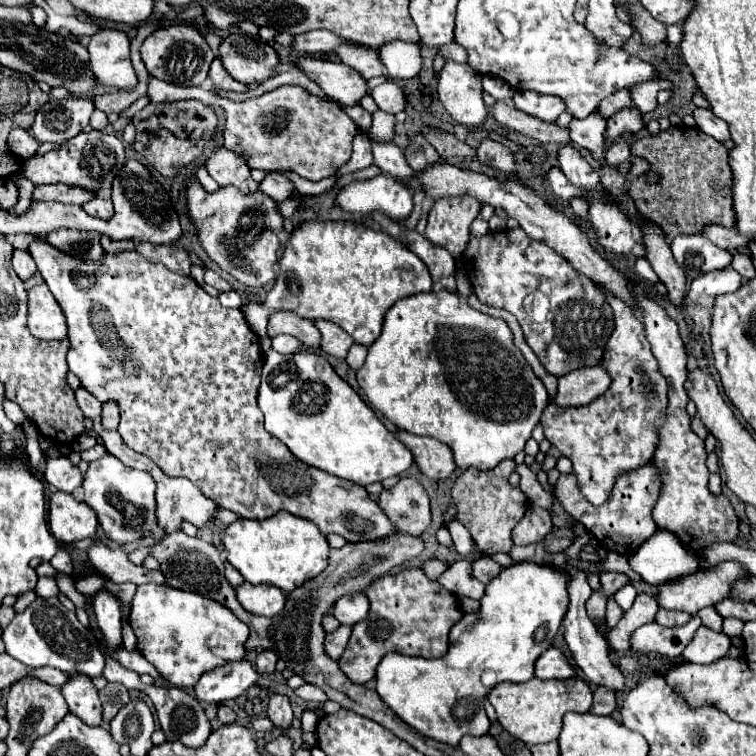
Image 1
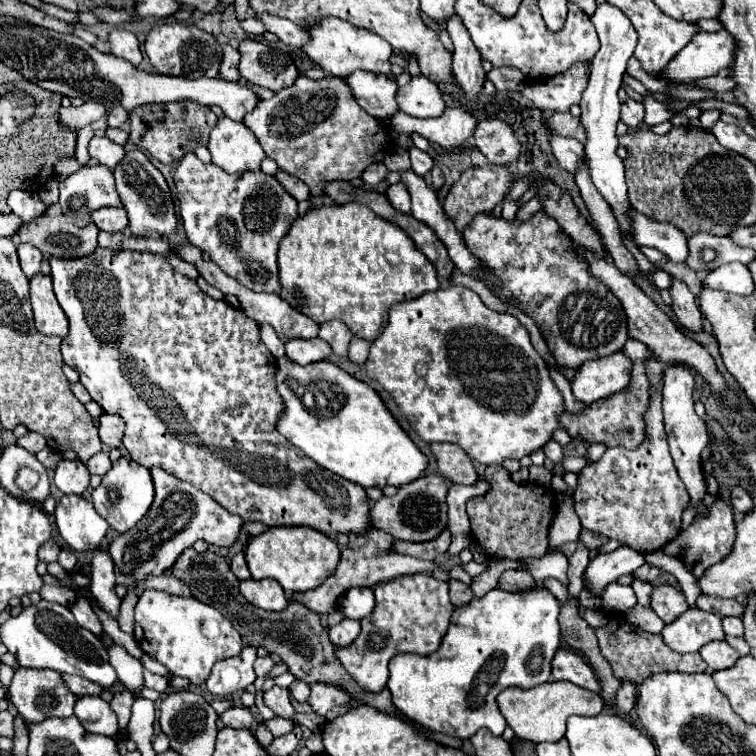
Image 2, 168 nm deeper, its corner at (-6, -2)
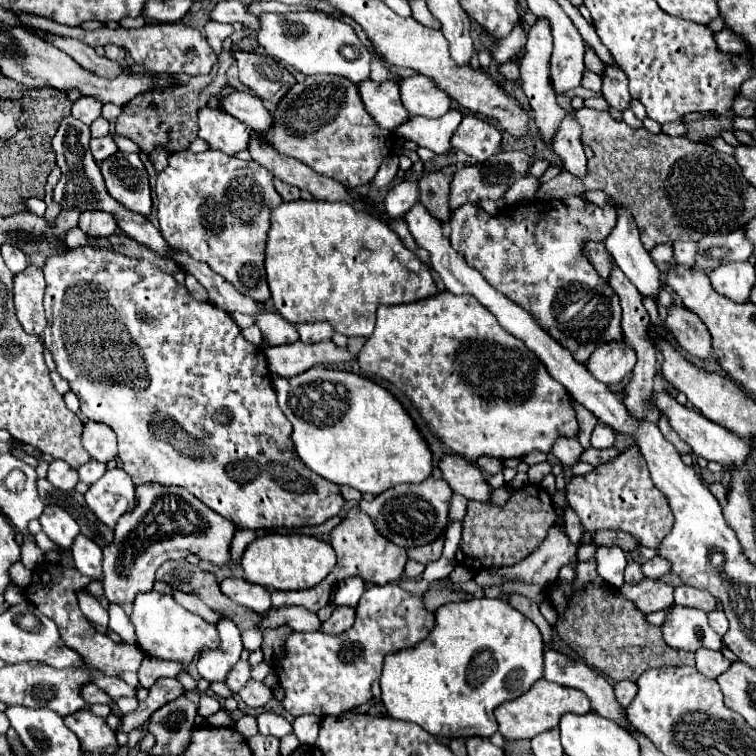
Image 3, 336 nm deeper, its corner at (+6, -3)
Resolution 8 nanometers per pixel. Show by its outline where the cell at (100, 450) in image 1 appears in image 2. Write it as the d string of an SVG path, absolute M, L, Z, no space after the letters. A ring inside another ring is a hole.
M100 451L100 453L96 453L96 455L86 463L86 467L88 467L88 471L90 471L92 475L104 477L104 475L110 471L112 461L110 461L110 457L108 457L106 451Z

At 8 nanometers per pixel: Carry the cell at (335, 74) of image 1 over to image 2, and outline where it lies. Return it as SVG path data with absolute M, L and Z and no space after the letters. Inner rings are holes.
M356 71L344 79L352 89L356 103L372 117L390 119L398 111L398 83L392 81L388 75Z

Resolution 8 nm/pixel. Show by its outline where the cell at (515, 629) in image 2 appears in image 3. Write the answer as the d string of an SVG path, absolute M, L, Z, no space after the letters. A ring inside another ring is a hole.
M472 598L470 602L450 602L436 610L436 626L428 638L414 648L388 654L380 676L382 702L396 720L414 722L426 732L444 738L490 738L498 730L494 708L522 696L542 678L544 640L538 626L500 598Z

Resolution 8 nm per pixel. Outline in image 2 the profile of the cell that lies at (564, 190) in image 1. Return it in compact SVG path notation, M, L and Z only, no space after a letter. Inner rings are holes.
M632 209L632 217L636 217L636 241L646 247L656 247L670 257L674 263L682 263L688 257L688 237L676 229L674 225L656 225L656 221L648 221L648 217L640 217Z

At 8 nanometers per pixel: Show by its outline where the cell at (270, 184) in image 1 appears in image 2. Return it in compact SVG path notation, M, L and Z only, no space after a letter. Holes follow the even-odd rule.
M278 171L278 173L276 173L276 179L280 181L280 185L284 185L284 189L286 189L296 201L304 201L304 199L310 197L310 189L308 189L308 185L304 185L300 179L292 177L290 173Z

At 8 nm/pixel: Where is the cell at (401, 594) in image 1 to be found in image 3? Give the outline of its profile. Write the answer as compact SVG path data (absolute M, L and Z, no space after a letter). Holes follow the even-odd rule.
M398 584L370 586L356 606L356 622L350 630L338 636L322 634L318 630L294 632L288 638L284 644L286 658L276 662L280 684L286 690L282 706L292 716L336 716L370 702L370 686L380 678L384 656L416 646L432 628L434 612L426 608L422 594L410 594Z

